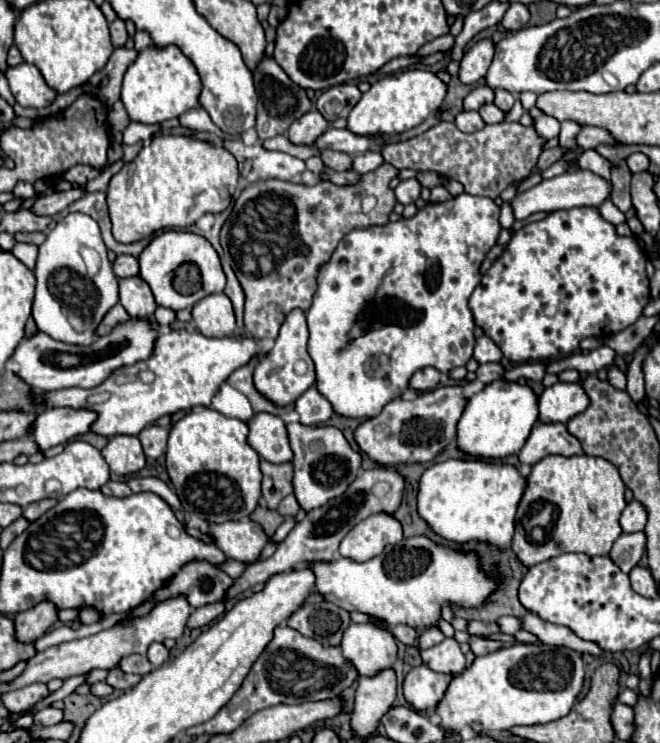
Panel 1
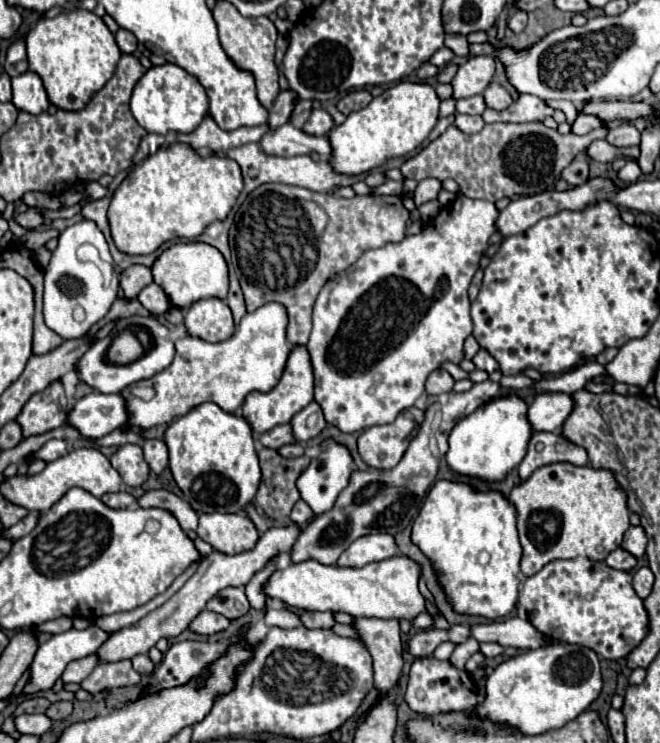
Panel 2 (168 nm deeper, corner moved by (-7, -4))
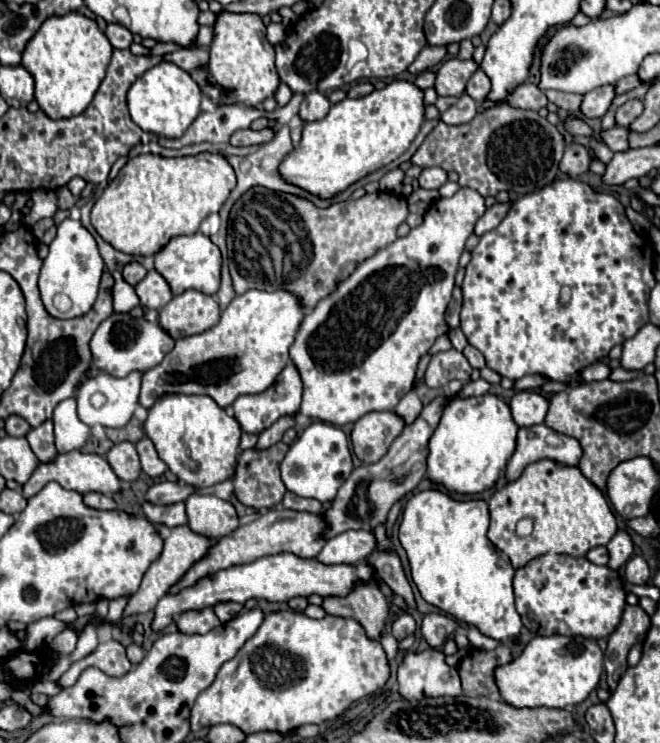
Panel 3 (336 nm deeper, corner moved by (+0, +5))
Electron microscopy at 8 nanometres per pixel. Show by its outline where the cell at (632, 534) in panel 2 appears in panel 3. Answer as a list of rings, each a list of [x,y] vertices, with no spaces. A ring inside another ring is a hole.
[[[618,532],[610,542],[608,542],[608,568],[612,570],[620,570],[628,560],[630,560],[630,554],[632,554],[632,540],[626,532]]]

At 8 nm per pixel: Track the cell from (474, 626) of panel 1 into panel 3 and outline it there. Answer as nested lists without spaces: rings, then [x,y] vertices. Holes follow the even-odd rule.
[[[410,614],[398,616],[398,618],[394,620],[394,624],[392,624],[392,636],[394,636],[396,640],[402,640],[402,638],[414,634],[414,630],[416,630],[416,622],[414,622],[414,618],[412,618]]]

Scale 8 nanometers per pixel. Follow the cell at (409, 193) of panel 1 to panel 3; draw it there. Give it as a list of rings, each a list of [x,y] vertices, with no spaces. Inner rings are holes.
[[[424,168],[420,178],[418,178],[418,184],[422,188],[440,188],[446,180],[448,180],[446,170],[442,170],[442,168]]]

